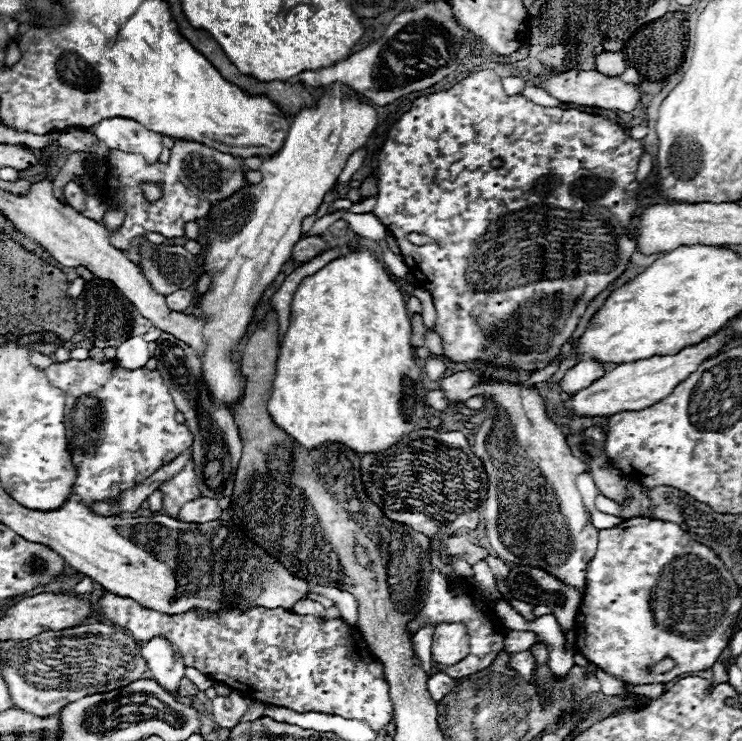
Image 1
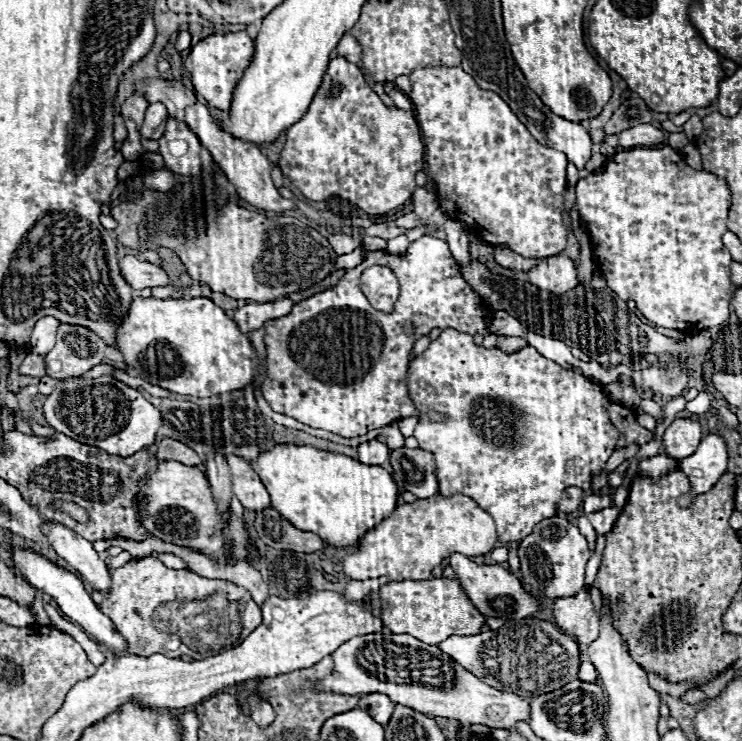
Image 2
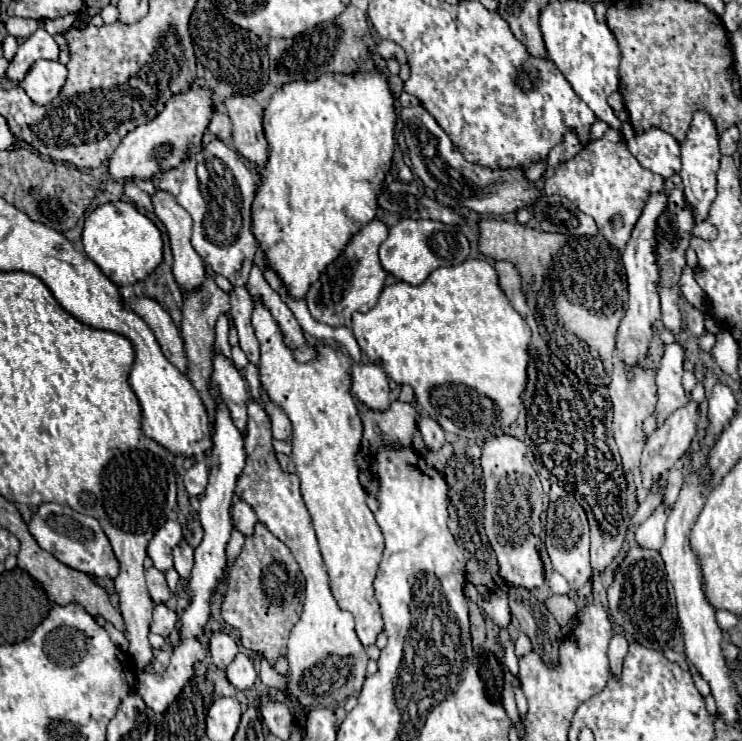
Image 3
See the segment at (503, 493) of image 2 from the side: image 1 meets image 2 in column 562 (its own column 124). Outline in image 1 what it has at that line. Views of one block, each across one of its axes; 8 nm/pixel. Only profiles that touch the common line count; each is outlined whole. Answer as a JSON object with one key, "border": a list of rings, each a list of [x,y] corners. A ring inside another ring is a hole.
{"border":[[[68,360],[64,364],[50,364],[46,368],[46,378],[50,384],[58,386],[66,394],[64,406],[64,426],[68,436],[68,448],[74,464],[78,466],[78,478],[74,484],[74,494],[82,498],[84,504],[98,502],[106,498],[120,498],[124,490],[144,482],[158,468],[172,462],[178,454],[192,446],[192,434],[188,426],[174,420],[176,406],[174,400],[156,370],[138,368],[126,370],[116,362],[96,362],[88,360]]]}

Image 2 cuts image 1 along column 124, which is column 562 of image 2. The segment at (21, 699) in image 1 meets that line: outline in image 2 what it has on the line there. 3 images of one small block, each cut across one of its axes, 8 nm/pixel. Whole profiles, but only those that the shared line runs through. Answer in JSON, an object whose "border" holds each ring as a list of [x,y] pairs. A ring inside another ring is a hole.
{"border":[[[538,618],[508,620],[498,630],[488,630],[472,636],[450,636],[440,644],[440,650],[468,672],[480,676],[488,686],[512,692],[524,698],[536,698],[544,692],[554,692],[576,678],[580,666],[578,644],[558,630],[554,624]]]}

